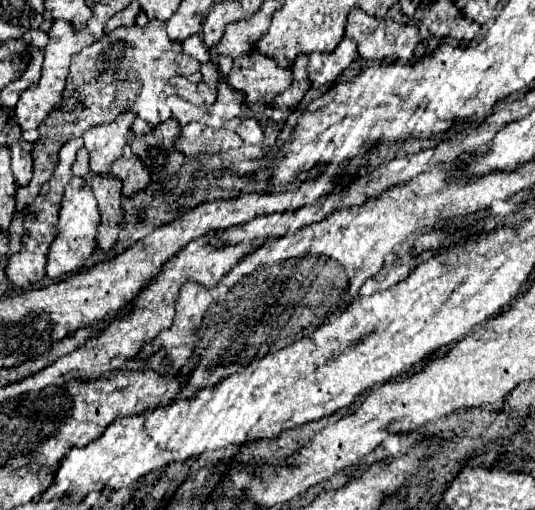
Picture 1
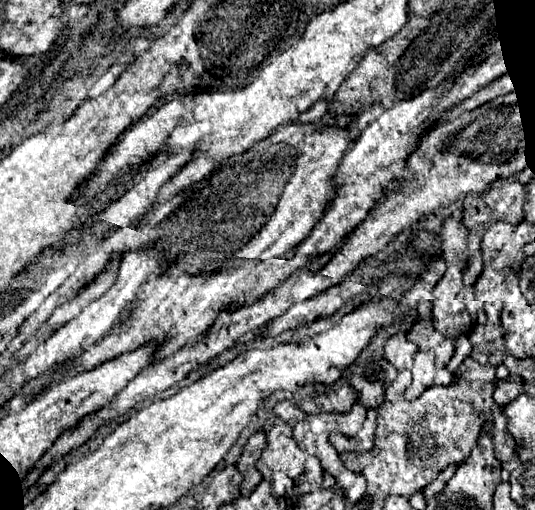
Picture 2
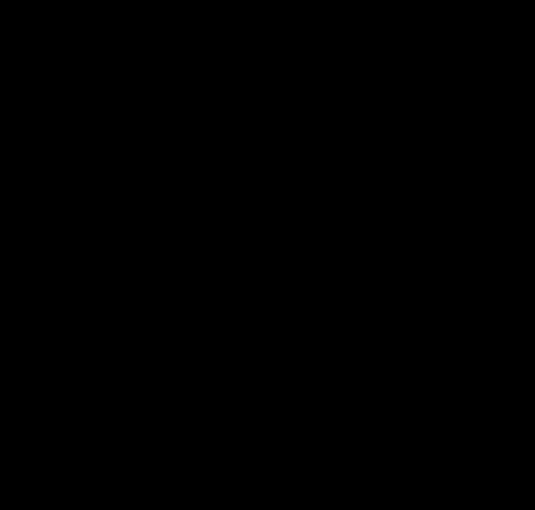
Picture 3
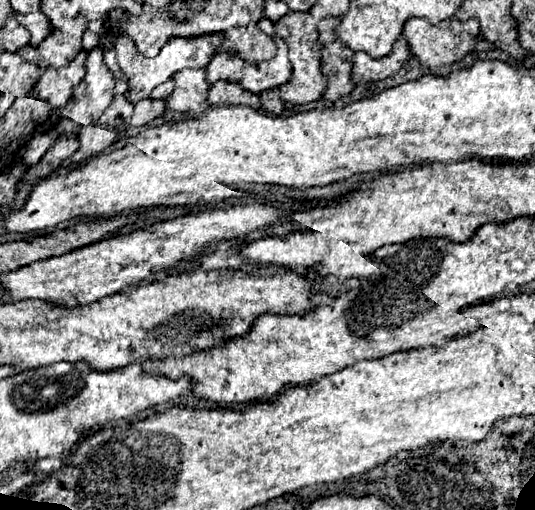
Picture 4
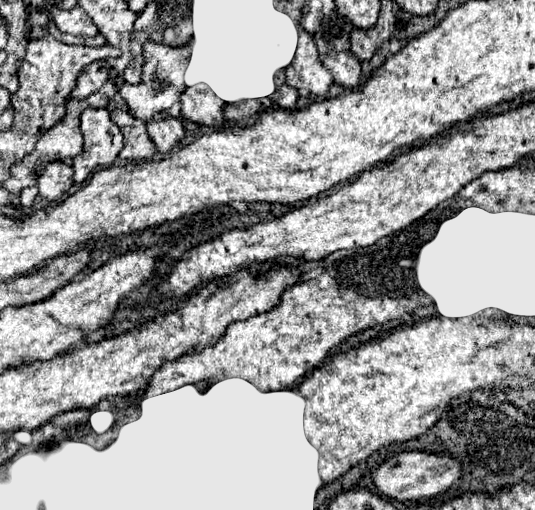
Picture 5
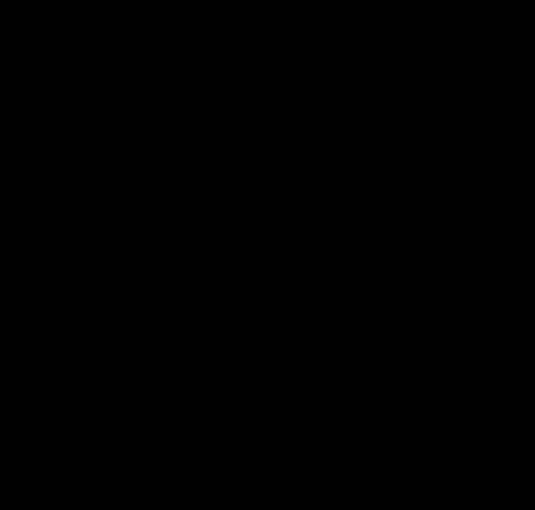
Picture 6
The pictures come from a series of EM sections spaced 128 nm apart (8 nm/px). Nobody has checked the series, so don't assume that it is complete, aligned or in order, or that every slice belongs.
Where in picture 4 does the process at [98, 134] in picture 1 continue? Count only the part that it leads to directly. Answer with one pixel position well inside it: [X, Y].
[143, 73]

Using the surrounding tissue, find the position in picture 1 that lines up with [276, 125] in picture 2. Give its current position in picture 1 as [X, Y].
[181, 397]

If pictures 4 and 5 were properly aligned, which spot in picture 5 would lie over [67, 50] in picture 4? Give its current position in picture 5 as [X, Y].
[63, 111]

